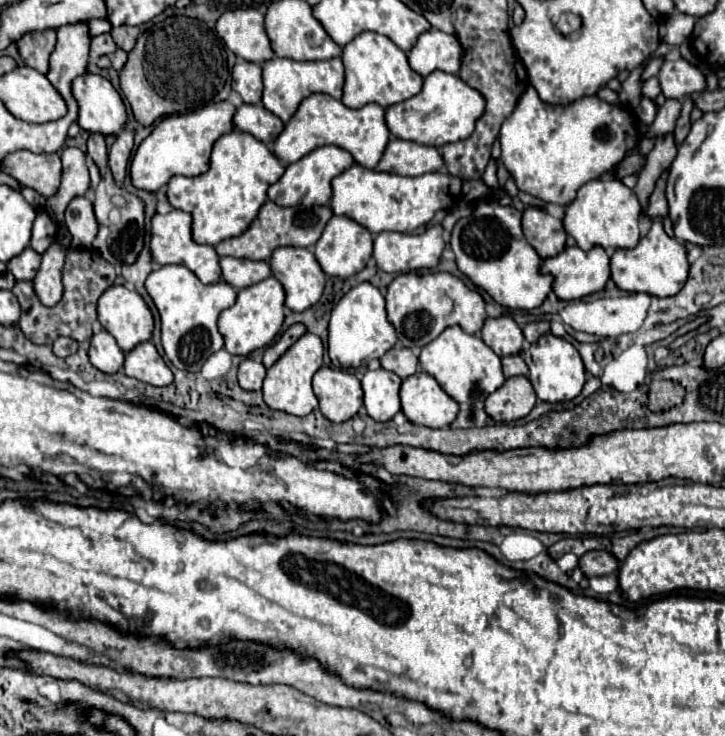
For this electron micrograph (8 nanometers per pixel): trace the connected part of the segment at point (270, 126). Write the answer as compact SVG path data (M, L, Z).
M242 105L234 115L234 125L236 129L254 135L268 147L272 147L284 131L284 121L270 113L264 105Z

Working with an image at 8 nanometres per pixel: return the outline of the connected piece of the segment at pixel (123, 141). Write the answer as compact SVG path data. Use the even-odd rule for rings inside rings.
M124 129L116 137L116 141L114 141L114 145L112 145L110 153L108 153L108 165L110 165L114 181L118 185L122 185L124 179L126 179L126 175L128 175L128 161L130 161L132 149L134 149L134 137L132 137L130 131Z

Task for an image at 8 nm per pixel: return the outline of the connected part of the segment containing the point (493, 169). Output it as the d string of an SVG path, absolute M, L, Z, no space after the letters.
M491 159L482 176L484 183L491 188L499 187L497 179L497 167L498 167L498 161Z

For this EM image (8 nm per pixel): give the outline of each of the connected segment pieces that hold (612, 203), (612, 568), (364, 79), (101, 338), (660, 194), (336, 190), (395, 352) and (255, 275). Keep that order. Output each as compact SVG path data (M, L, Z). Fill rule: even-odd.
M604 177L588 181L578 189L578 197L566 207L564 229L572 235L580 249L588 251L596 245L608 249L632 249L640 239L640 215L642 207L632 189L628 189L620 179Z
M588 551L578 559L578 569L586 577L594 575L614 575L618 569L616 559L606 551Z
M362 33L352 39L342 53L342 61L346 67L346 83L344 83L344 97L342 103L346 107L358 109L366 103L378 103L382 107L390 107L414 97L422 91L424 77L418 75L410 65L406 53L394 45L386 35L380 33Z
M98 331L90 339L90 349L88 349L90 361L96 369L102 373L118 373L124 367L124 351L118 347L116 339L108 331Z
M668 173L662 175L658 181L656 181L656 189L650 197L650 205L648 205L648 211L646 215L652 219L652 217L664 217L668 215L668 203L666 203L666 179L668 179Z
M358 163L346 169L332 181L332 211L346 215L364 225L372 235L382 231L412 233L414 229L430 223L440 211L448 211L462 197L462 179L454 179L448 171L426 173L420 177L402 177L392 173L370 171Z
M396 347L396 349L390 349L382 359L380 359L382 367L386 371L392 371L396 373L400 379L406 379L410 375L414 375L418 371L418 357L406 349L406 347Z
M222 257L220 259L222 277L230 283L236 291L260 283L272 275L270 265L266 261L252 261L252 259L238 259L238 257Z

